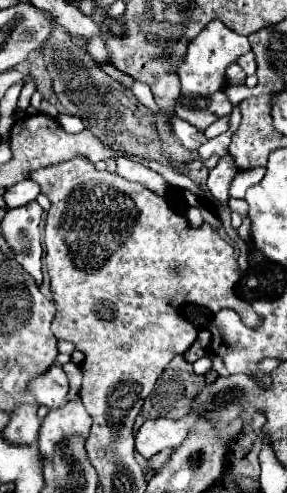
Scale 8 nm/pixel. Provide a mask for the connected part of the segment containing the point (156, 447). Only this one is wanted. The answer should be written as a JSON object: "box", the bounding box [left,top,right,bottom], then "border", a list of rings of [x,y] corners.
{"box":[137,418,189,458],"border":[[[155,418],[147,420],[137,434],[137,452],[145,458],[153,458],[163,450],[177,450],[189,434],[185,420]]]}

